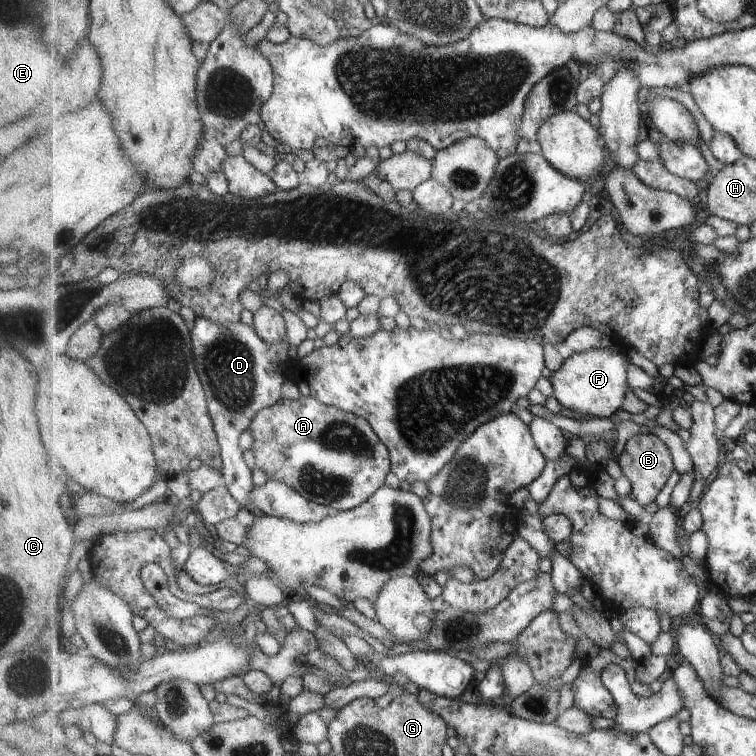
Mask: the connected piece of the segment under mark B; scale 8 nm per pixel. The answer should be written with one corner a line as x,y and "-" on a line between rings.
650,432
632,435
627,440
618,461
623,468
624,476
630,481
630,494
633,494
635,500
645,506
655,502
657,494
667,484
669,476
675,472
675,460
673,460
673,454
671,454
669,446

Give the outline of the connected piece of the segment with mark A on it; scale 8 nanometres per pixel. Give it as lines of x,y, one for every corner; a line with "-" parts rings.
301,394
298,400
281,399
277,404
260,410
249,430
254,439
254,470
260,479
287,484
303,498
337,512
353,510
367,502
384,486
387,474
392,472
389,449
366,418
323,404
312,396

